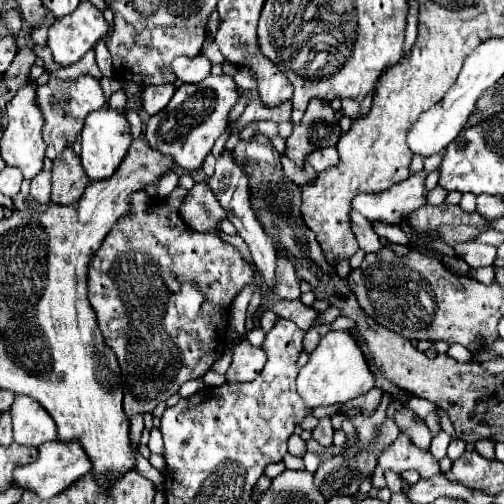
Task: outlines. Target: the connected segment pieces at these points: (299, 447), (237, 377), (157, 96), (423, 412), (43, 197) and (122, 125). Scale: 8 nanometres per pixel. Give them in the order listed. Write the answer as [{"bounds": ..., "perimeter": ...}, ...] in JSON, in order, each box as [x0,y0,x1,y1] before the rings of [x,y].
[{"bounds":[288,435,306,457],"perimeter":[[[292,435],[290,437],[290,441],[288,441],[288,451],[292,453],[292,455],[298,455],[298,457],[304,457],[306,455],[306,441],[302,439],[302,437],[298,437],[298,435]]]},{"bounds":[226,339,266,383],"perimeter":[[[246,339],[238,341],[234,347],[232,365],[226,373],[226,381],[230,383],[246,383],[254,381],[266,363],[266,353],[260,347],[250,345]]]},{"bounds":[142,83,176,115],"perimeter":[[[164,83],[164,85],[156,85],[156,87],[144,87],[142,89],[142,107],[150,115],[156,115],[158,111],[162,111],[168,105],[174,91],[176,91],[174,83]]]},{"bounds":[407,397,437,419],"perimeter":[[[412,397],[407,406],[422,419],[425,419],[429,413],[434,412],[437,408],[434,403],[421,397]]]},{"bounds":[30,159,52,203],"perimeter":[[[44,159],[44,169],[32,179],[30,195],[38,203],[50,203],[50,169],[52,169],[52,161]]]},{"bounds":[80,107,132,181],"perimeter":[[[102,107],[102,109],[90,113],[90,117],[86,117],[86,123],[82,129],[80,157],[82,157],[82,165],[84,165],[84,171],[90,177],[90,181],[100,181],[100,179],[110,177],[128,153],[128,147],[132,143],[132,135],[130,135],[130,123],[126,119],[126,113],[122,113],[122,111],[124,109]]]}]

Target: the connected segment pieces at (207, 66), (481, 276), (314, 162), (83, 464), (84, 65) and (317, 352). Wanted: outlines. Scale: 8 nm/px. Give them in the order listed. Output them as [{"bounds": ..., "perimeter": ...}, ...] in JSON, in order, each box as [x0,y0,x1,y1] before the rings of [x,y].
[{"bounds":[172,53,212,83],"perimeter":[[[200,53],[198,57],[178,57],[172,63],[172,71],[182,83],[200,83],[210,75],[212,63]]]},{"bounds":[470,267,494,283],"perimeter":[[[482,267],[482,269],[470,269],[470,277],[474,277],[480,283],[492,283],[494,281],[494,267]]]},{"bounds":[306,147,338,173],"perimeter":[[[324,147],[324,149],[316,149],[310,155],[306,155],[306,161],[320,173],[326,171],[328,167],[338,165],[338,153],[336,147]]]},{"bounds":[14,439,92,499],"perimeter":[[[54,439],[54,441],[46,441],[46,445],[42,445],[40,455],[34,463],[24,465],[22,469],[14,471],[14,483],[22,489],[34,489],[34,493],[38,493],[42,499],[50,499],[50,497],[62,493],[64,489],[68,489],[80,477],[84,477],[90,469],[92,469],[90,457],[86,455],[86,451],[82,449],[82,445],[78,441],[62,443],[60,439]]]},{"bounds":[45,51,102,79],"perimeter":[[[94,51],[86,53],[78,63],[70,65],[70,67],[66,67],[66,69],[56,69],[56,71],[45,70],[45,73],[49,74],[51,78],[58,79],[74,79],[74,77],[78,77],[78,75],[82,75],[82,73],[90,73],[90,75],[102,79],[102,71],[100,71],[98,65],[96,65]]]},{"bounds":[296,331,374,407],"perimeter":[[[330,331],[310,353],[310,361],[300,369],[296,387],[308,407],[346,403],[374,387],[374,375],[356,337],[350,331]]]}]

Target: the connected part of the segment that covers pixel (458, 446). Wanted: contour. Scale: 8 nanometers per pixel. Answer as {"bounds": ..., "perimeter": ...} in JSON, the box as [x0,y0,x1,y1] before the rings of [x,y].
{"bounds":[447,438,466,460],"perimeter":[[[453,438],[447,448],[447,456],[452,460],[456,460],[462,456],[466,450],[466,443],[458,438]]]}

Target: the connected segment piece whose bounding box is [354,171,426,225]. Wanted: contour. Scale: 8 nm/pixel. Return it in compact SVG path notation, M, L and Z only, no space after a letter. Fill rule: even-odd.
M426 171L412 173L406 181L390 187L382 193L358 195L354 199L354 209L362 213L370 223L400 225L404 215L422 207L426 201Z

